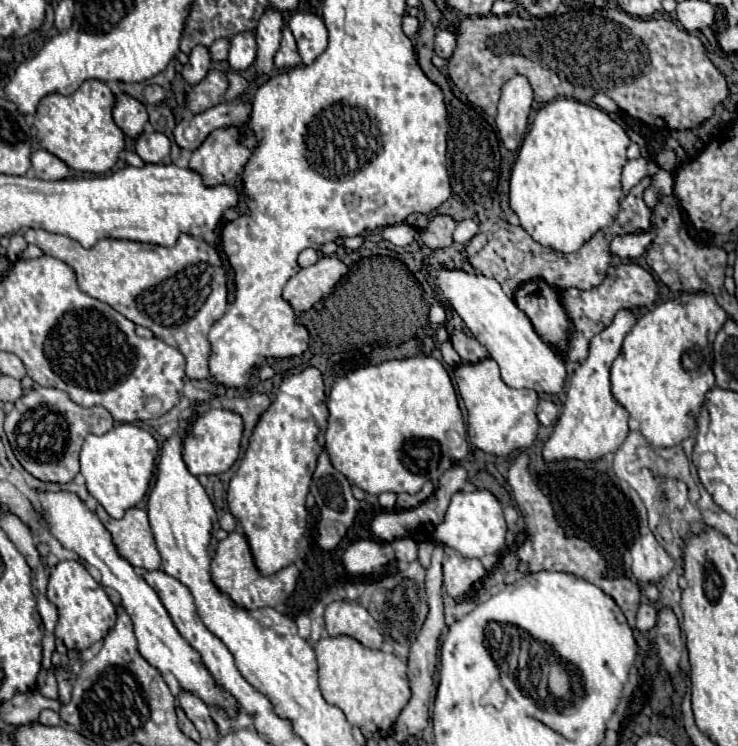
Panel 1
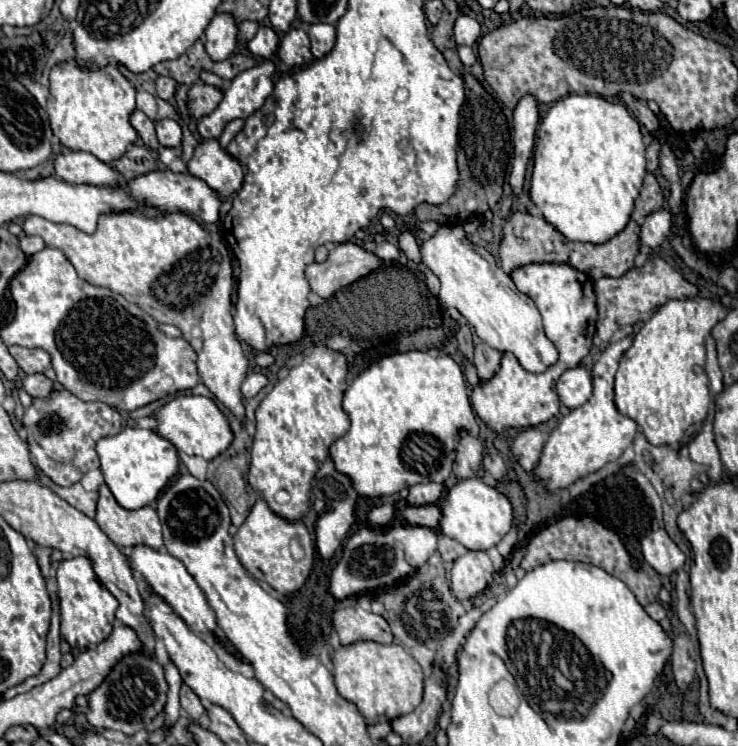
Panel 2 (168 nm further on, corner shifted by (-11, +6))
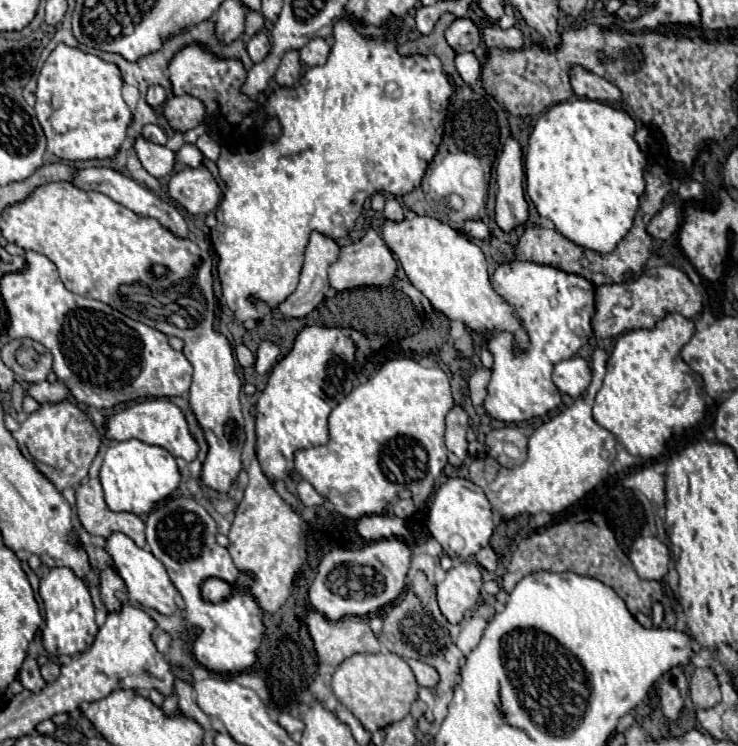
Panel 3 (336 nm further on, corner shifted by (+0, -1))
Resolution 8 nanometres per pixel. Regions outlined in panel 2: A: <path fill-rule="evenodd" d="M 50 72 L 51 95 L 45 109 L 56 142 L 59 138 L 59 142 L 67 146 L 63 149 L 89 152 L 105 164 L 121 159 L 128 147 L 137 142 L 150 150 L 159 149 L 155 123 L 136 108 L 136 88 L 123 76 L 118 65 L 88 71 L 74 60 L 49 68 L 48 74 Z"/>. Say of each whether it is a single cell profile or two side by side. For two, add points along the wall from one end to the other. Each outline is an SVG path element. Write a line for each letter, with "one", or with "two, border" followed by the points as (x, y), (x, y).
A: two, border (136, 108), (130, 114), (128, 122), (136, 132), (139, 141)

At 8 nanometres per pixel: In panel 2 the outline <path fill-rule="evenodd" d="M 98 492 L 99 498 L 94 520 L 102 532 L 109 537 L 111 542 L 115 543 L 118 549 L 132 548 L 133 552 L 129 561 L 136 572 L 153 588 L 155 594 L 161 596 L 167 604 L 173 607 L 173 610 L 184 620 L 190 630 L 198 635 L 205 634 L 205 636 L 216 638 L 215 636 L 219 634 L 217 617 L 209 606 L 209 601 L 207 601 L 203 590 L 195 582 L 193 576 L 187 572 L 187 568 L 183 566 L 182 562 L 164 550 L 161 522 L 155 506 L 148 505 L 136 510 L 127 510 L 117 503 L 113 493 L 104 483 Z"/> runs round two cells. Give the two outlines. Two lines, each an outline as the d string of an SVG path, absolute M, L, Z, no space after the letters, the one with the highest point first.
M104 483L98 492L99 498L94 520L111 542L115 543L118 549L123 549L124 547L134 548L135 546L142 545L149 546L152 550L164 550L161 522L155 506L148 505L136 510L127 510L117 503L113 493Z
M142 545L135 546L132 550L129 561L136 572L153 588L153 592L161 596L167 604L173 607L173 610L184 620L190 630L198 633L198 635L205 634L205 636L216 638L215 636L219 634L219 629L215 612L209 606L209 601L207 601L203 590L195 582L193 576L187 572L187 568L183 566L182 562L168 554L166 550L152 550L149 546Z

